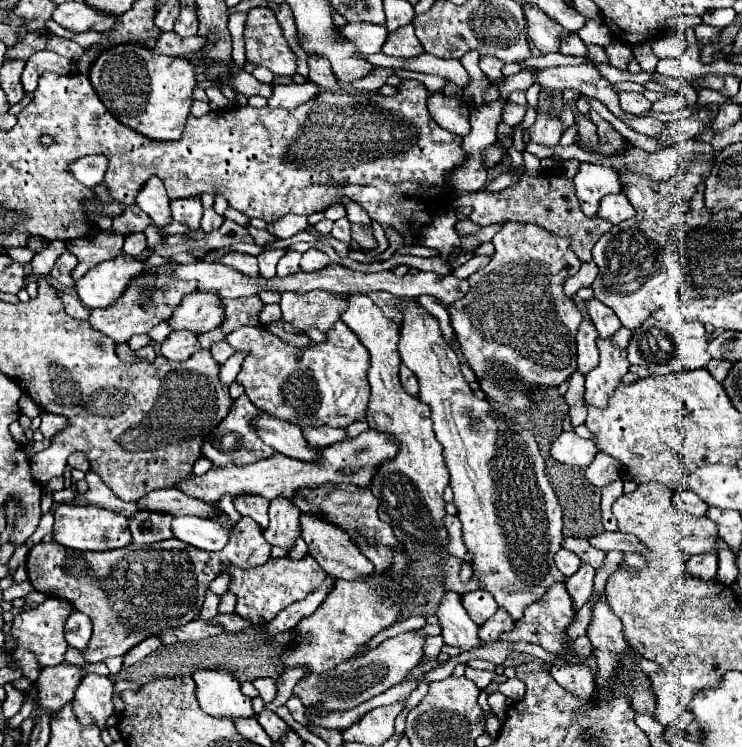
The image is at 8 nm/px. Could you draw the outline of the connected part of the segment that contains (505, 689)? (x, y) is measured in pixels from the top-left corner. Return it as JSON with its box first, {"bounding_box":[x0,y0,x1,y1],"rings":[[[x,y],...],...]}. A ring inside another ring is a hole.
{"bounding_box":[493,677,525,701],"rings":[[[513,677],[513,679],[507,679],[505,683],[493,685],[493,691],[501,691],[511,701],[521,701],[523,695],[525,695],[525,685],[523,685],[523,681],[519,681],[517,677]]]}

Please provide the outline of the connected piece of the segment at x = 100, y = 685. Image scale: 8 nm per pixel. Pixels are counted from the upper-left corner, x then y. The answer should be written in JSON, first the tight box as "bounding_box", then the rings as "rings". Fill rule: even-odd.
{"bounding_box":[73,673,113,729],"rings":[[[87,673],[79,683],[73,699],[73,711],[83,721],[95,723],[99,729],[105,727],[107,717],[113,713],[113,683],[109,677]]]}

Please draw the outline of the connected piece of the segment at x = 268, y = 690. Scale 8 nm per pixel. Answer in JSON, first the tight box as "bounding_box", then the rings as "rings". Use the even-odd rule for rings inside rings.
{"bounding_box":[253,677,277,703],"rings":[[[269,677],[255,679],[253,685],[257,687],[257,691],[259,691],[259,695],[261,695],[261,699],[263,699],[265,703],[271,703],[271,701],[275,699],[275,695],[277,695],[277,687],[275,687],[275,683],[273,683]]]}

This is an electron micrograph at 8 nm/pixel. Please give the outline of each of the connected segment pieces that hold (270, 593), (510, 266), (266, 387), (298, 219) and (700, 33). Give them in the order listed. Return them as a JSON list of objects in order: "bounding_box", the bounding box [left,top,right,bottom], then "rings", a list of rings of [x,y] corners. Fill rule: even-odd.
[{"bounding_box":[219,553,327,625],"rings":[[[307,553],[303,559],[291,559],[291,557],[277,557],[269,559],[265,565],[251,567],[251,569],[239,569],[239,567],[227,567],[219,575],[229,575],[229,591],[237,597],[235,613],[243,619],[251,621],[253,625],[271,621],[279,611],[283,611],[287,605],[301,601],[307,597],[307,593],[313,593],[327,577],[323,573],[321,565]]]},{"bounding_box":[449,221,583,409],"rings":[[[503,221],[499,225],[501,229],[491,239],[495,253],[491,255],[489,265],[469,277],[469,291],[463,299],[449,305],[449,315],[461,343],[461,351],[475,371],[487,399],[503,403],[509,409],[527,409],[533,387],[557,387],[575,373],[575,333],[583,315],[573,299],[563,293],[563,285],[567,277],[579,271],[581,261],[575,253],[571,253],[569,235],[559,237],[539,225],[519,221]]]},{"bounding_box":[227,321,369,427],"rings":[[[337,321],[325,337],[323,343],[293,347],[269,333],[263,325],[243,325],[229,333],[227,343],[235,347],[235,351],[247,353],[237,381],[245,387],[245,395],[251,403],[299,427],[347,427],[353,421],[365,421],[369,405],[369,353],[343,321]]]},{"bounding_box":[269,215,309,239],"rings":[[[285,215],[279,221],[271,223],[269,231],[273,231],[273,235],[277,235],[281,239],[287,239],[287,237],[293,237],[295,233],[299,233],[307,227],[309,227],[307,217],[303,217],[303,215]]]},{"bounding_box":[695,23,721,41],"rings":[[[701,23],[699,27],[695,27],[695,37],[697,41],[711,41],[711,39],[717,39],[717,35],[721,35],[721,27],[711,27],[711,25],[705,25]]]}]

